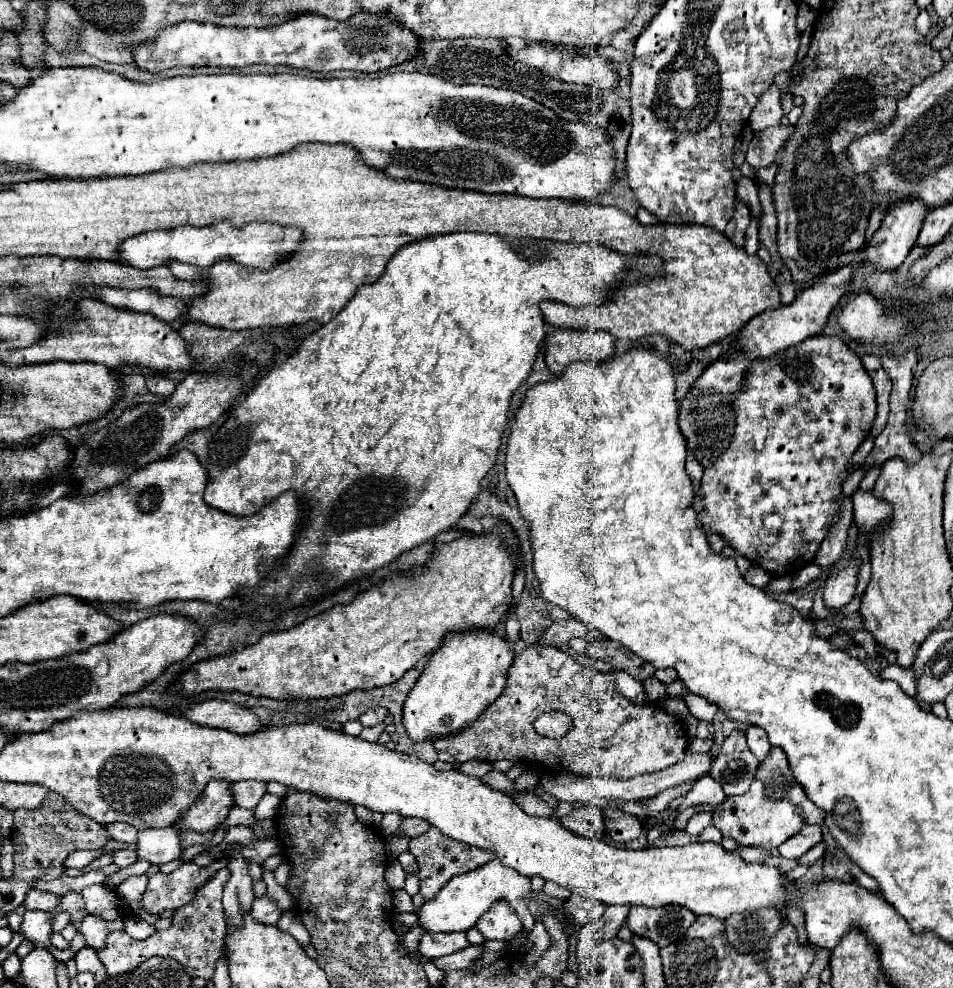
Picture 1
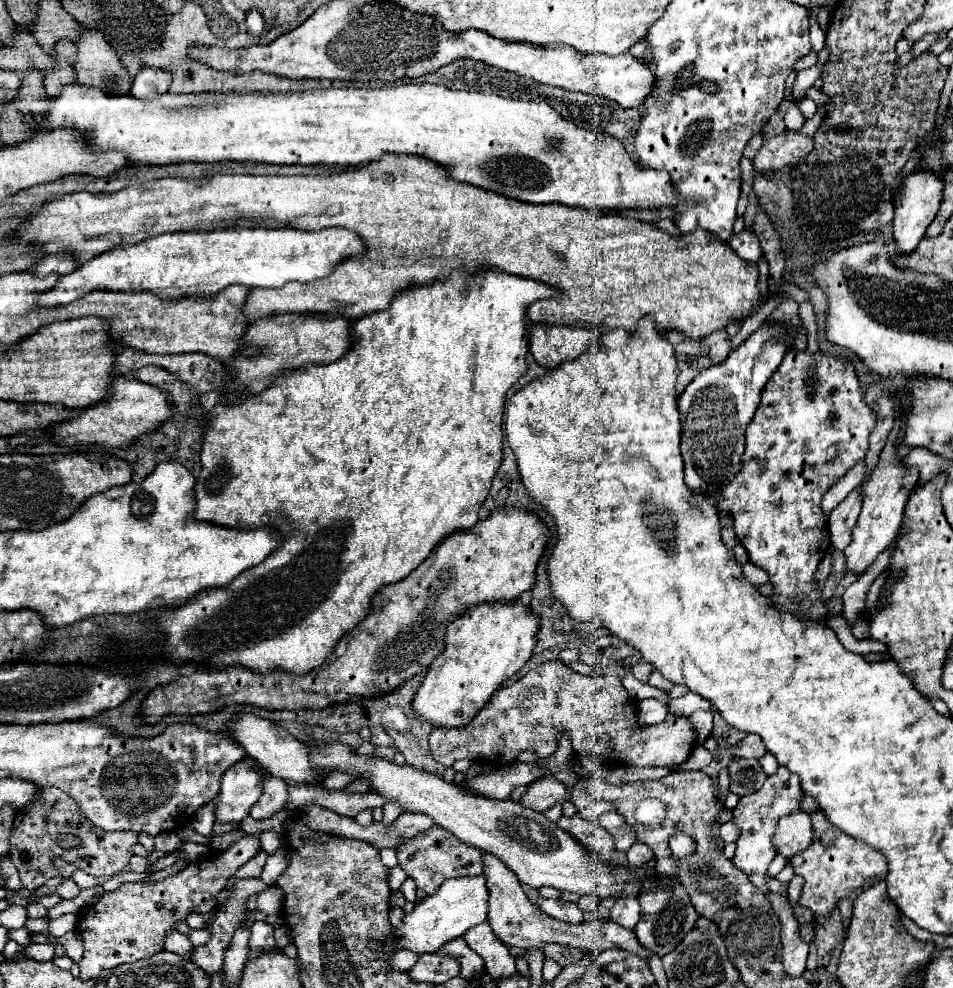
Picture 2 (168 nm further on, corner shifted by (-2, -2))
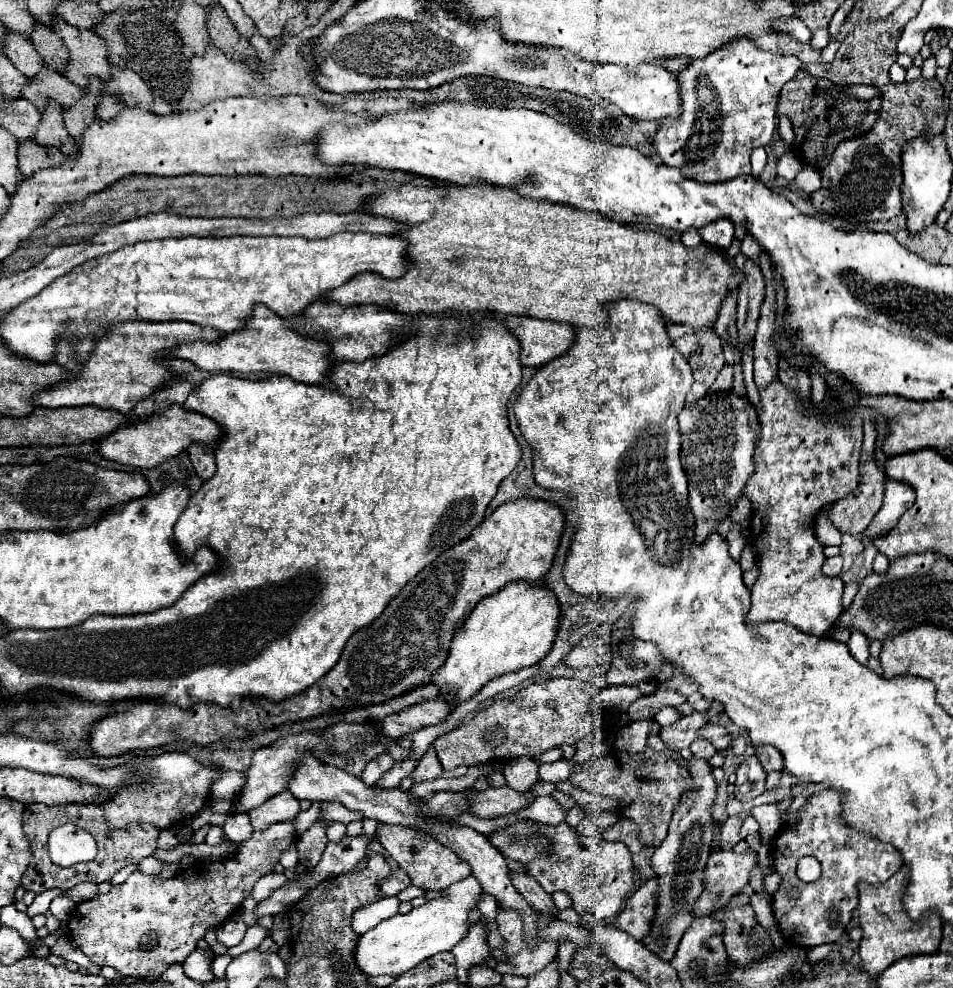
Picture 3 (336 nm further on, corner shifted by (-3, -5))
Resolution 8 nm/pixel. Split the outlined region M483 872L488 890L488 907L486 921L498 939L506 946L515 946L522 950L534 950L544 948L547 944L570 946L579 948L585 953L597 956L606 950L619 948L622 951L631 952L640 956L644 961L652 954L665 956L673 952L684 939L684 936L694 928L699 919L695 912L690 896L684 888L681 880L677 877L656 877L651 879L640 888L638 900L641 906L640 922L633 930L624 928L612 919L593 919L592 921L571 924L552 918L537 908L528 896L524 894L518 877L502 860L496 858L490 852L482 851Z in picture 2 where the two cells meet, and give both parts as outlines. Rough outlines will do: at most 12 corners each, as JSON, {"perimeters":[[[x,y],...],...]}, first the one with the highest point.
{"perimeters":[[[482,851],[486,921],[506,946],[547,944],[597,956],[653,952],[612,919],[571,924],[524,894],[502,860]],[[677,877],[640,888],[641,946],[673,952],[699,919]]]}

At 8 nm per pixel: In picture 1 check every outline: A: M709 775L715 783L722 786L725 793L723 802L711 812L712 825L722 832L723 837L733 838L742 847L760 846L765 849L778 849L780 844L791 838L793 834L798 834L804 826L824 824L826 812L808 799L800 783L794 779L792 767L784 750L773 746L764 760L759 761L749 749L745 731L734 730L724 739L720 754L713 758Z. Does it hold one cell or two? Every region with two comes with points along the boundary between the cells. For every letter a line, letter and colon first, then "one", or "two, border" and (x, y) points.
A: two, border (759, 761), (749, 788), (741, 794), (725, 796)

